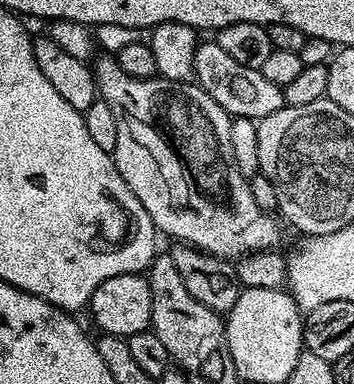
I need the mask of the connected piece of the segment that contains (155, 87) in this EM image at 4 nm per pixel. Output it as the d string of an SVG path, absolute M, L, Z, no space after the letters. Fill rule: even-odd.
M102 57L94 62L94 75L99 97L110 104L110 112L114 112L118 124L118 144L110 152L112 160L130 192L150 212L157 231L176 238L172 240L177 243L225 260L276 248L280 242L280 226L271 213L254 204L249 179L238 172L230 144L232 118L229 114L198 84L171 82L159 76L135 78L121 68L115 57Z

